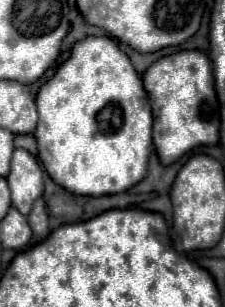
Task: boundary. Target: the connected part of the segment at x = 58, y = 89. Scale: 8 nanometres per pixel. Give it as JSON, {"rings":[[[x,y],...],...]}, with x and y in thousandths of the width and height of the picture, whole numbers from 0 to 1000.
{"rings":[[[378,121],[369,134],[342,134],[316,160],[316,186],[244,231],[236,257],[218,257],[164,303],[164,362],[173,362],[173,401],[164,401],[164,427],[156,427],[156,453],[164,453],[164,479],[173,479],[173,524],[191,531],[200,557],[227,570],[227,583],[271,603],[280,616],[298,616],[324,635],[378,635],[378,642],[449,642],[449,635],[511,635],[511,629],[547,629],[573,609],[609,603],[644,564],[653,564],[653,531],[662,508],[680,492],[676,466],[676,410],[680,378],[662,329],[653,329],[653,303],[636,290],[627,251],[600,231],[600,218],[582,212],[573,186],[529,160],[529,147],[484,127],[484,121]]]}

